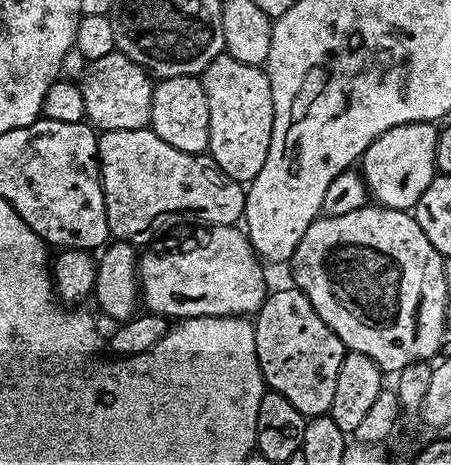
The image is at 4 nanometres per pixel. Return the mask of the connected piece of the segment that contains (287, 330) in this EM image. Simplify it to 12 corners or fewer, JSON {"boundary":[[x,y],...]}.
{"boundary":[[296,287],[268,294],[261,375],[305,418],[335,399],[345,345]]}

